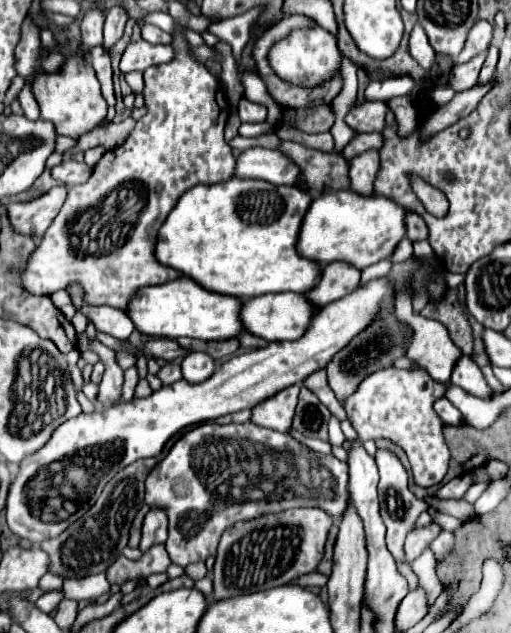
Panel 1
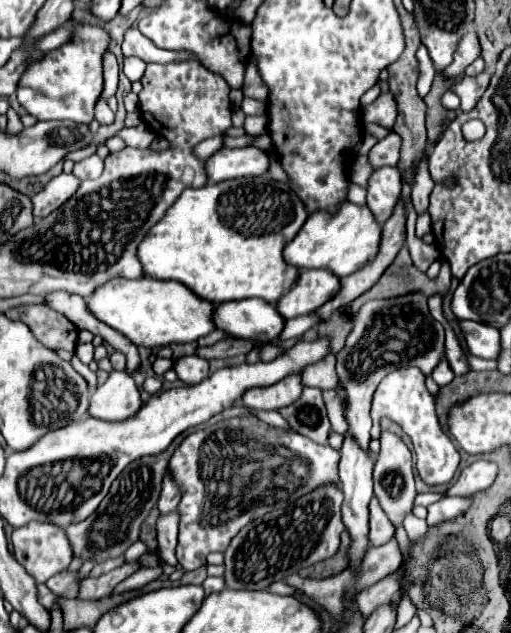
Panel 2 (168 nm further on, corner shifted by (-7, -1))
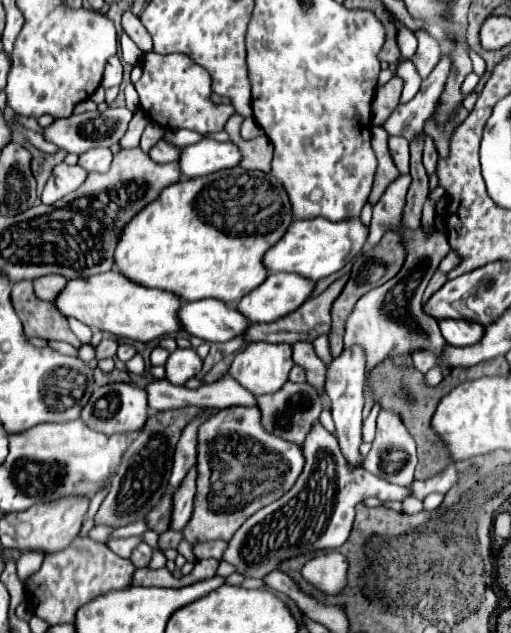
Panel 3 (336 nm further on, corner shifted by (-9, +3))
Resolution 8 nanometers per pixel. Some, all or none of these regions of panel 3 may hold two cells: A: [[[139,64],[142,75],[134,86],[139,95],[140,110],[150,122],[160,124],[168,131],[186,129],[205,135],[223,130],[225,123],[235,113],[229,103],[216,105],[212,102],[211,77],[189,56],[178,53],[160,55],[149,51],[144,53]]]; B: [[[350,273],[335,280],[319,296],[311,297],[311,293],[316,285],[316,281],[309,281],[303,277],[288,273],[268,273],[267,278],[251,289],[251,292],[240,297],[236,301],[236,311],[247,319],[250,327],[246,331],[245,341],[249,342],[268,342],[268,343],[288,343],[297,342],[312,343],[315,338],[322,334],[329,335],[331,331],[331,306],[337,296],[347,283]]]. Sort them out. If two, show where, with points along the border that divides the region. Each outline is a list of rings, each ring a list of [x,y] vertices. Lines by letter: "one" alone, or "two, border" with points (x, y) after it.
A: one
B: two, border (310, 297), (307, 297), (293, 311), (273, 321), (252, 323), (250, 325)

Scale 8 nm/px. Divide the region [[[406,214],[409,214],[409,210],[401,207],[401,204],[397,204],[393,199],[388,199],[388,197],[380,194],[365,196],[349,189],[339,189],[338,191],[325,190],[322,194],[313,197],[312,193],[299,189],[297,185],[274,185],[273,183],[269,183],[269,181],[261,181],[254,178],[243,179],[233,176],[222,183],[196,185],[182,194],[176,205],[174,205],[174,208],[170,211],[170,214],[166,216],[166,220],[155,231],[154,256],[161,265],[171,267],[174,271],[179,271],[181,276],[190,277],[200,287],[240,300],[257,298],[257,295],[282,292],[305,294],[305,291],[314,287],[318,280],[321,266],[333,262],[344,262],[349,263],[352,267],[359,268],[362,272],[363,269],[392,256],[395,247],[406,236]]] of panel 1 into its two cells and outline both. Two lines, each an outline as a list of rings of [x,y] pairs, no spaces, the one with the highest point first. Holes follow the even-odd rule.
[[[233,176],[231,179],[222,183],[196,185],[182,194],[178,202],[176,202],[176,205],[174,205],[174,208],[170,211],[170,214],[166,216],[166,220],[156,229],[154,256],[161,265],[171,267],[174,271],[179,271],[181,276],[190,277],[190,279],[198,283],[200,287],[204,287],[204,289],[214,293],[221,293],[222,295],[228,295],[240,300],[257,298],[257,295],[282,292],[305,294],[305,291],[314,287],[321,268],[318,263],[312,262],[311,259],[301,257],[301,255],[298,255],[298,251],[296,251],[298,232],[300,232],[300,226],[302,226],[304,215],[306,215],[306,211],[310,208],[313,198],[312,193],[299,189],[297,185],[274,185],[273,183],[269,183],[269,181],[261,181],[254,178],[243,179]]]
[[[349,189],[325,190],[313,198],[304,215],[296,251],[320,266],[344,262],[362,272],[392,256],[395,247],[406,236],[406,214],[409,210],[380,194],[365,196]]]

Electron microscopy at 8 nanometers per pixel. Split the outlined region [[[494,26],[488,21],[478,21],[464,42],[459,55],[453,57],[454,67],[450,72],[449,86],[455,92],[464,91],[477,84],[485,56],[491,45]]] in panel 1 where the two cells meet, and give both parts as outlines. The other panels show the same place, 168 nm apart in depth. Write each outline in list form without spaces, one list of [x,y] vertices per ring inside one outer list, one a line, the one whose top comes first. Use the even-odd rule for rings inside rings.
[[[478,21],[474,27],[470,28],[470,32],[464,42],[464,48],[459,55],[453,57],[454,64],[467,63],[470,59],[478,54],[486,53],[491,45],[494,26],[488,21]]]
[[[486,53],[478,54],[467,63],[454,64],[449,75],[449,86],[459,92],[476,85],[485,56]]]

